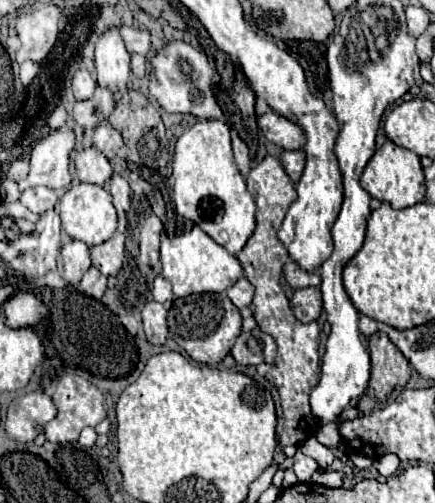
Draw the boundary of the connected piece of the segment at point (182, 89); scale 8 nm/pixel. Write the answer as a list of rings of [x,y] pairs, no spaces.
[[[173,41],[167,43],[159,53],[151,57],[153,73],[149,81],[151,95],[159,101],[159,105],[169,113],[189,113],[197,119],[221,119],[223,112],[217,105],[212,92],[214,69],[207,61],[207,55],[189,43]]]

